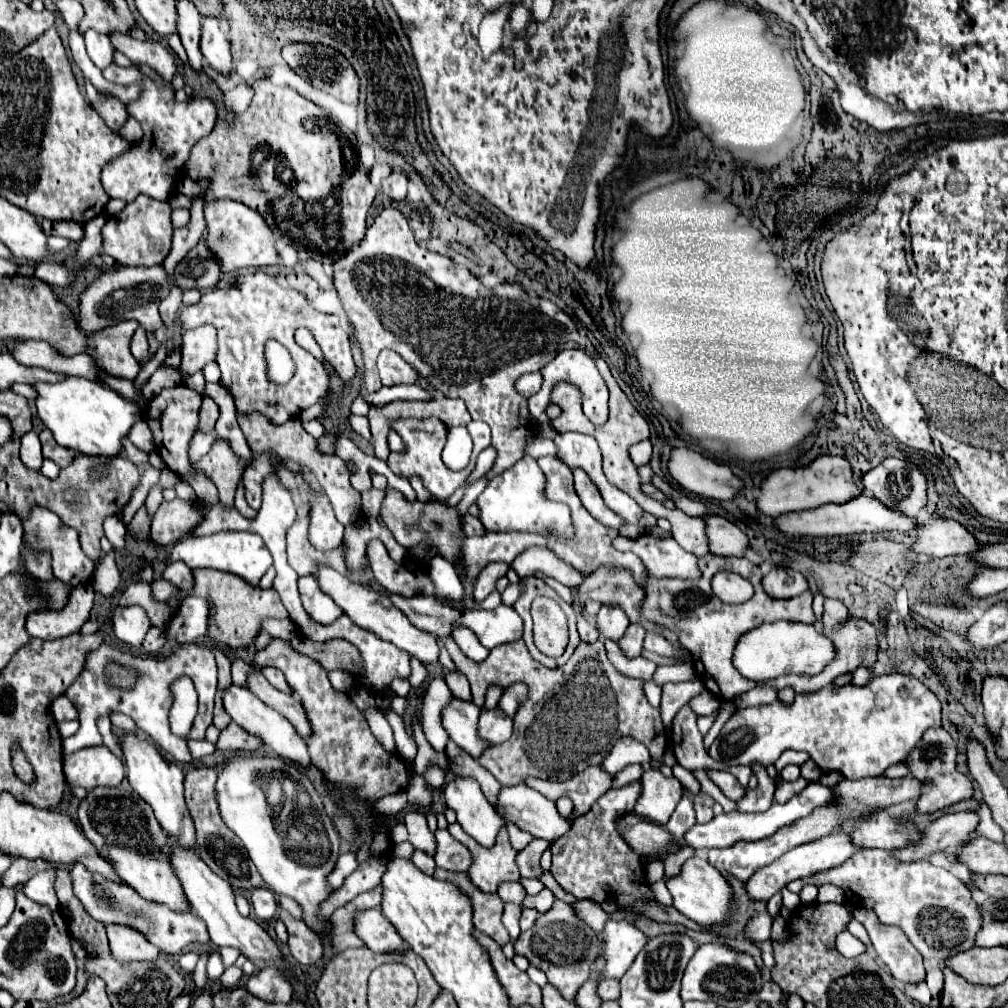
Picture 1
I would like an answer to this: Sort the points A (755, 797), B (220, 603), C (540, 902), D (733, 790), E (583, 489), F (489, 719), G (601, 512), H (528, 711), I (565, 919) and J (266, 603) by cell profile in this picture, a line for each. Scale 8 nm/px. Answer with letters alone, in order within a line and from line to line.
A
B J
C
D
E G
F
H
I

